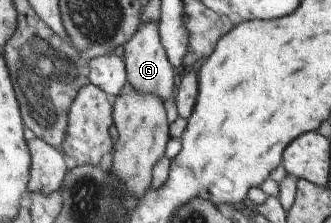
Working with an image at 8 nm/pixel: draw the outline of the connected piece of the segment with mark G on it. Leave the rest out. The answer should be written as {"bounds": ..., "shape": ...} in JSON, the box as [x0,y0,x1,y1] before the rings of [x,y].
{"bounds":[122,21,175,103],"shape":[[[151,21],[151,23],[139,26],[138,33],[124,45],[122,58],[127,66],[128,84],[131,87],[135,87],[141,93],[158,95],[163,103],[170,99],[173,89],[175,89],[175,69],[173,69],[174,64],[167,57],[166,47],[163,47],[160,23]]]}

